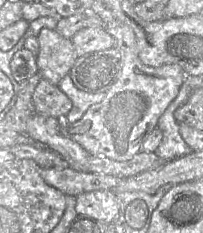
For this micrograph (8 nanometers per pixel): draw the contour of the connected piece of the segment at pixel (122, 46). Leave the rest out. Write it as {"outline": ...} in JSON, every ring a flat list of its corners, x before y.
{"outline":[[118,20,103,24,102,28,114,39,114,48,121,56,121,68,104,99,89,107,82,118,72,125,62,122,62,134,79,144,89,156,106,157,115,161,127,161,142,151,142,144,157,127,157,122,169,104,176,98,186,74,177,64,150,67,143,64,138,56,136,37,132,29]]}

